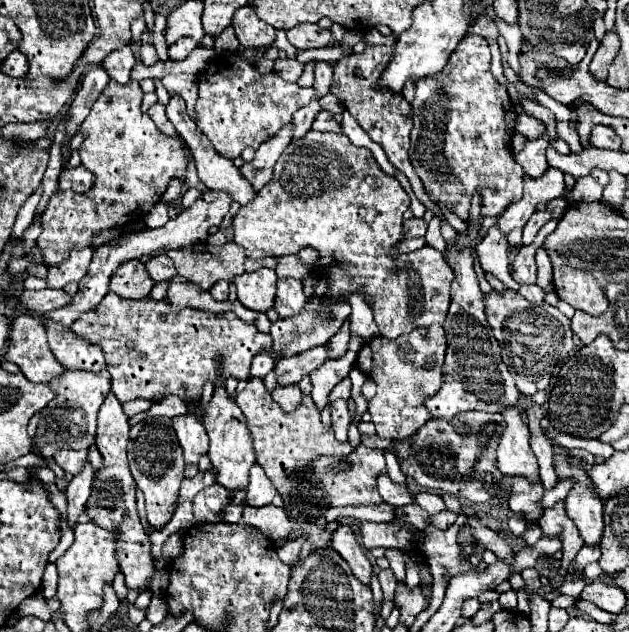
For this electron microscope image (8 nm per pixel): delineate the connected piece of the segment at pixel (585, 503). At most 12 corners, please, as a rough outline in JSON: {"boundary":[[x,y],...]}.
{"boundary":[[555,455],[557,475],[575,487],[565,499],[567,515],[585,545],[603,539],[603,501],[587,487],[587,473],[567,467],[569,455]]}

